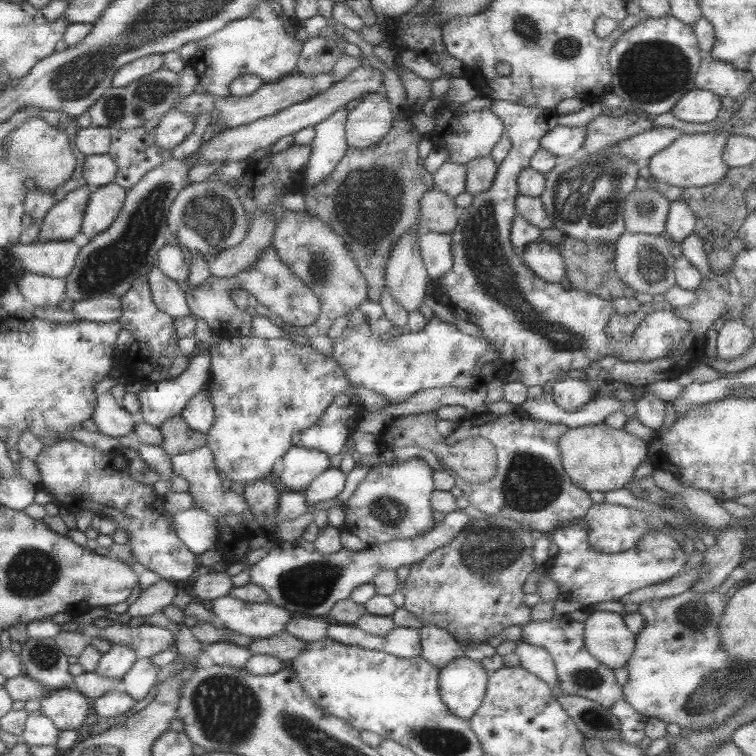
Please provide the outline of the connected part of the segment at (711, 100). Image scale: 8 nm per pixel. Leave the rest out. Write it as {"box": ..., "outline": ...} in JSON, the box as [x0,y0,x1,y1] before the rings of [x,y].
{"box":[670,88,721,123],"outline":[[[693,88],[677,100],[670,113],[681,122],[709,123],[716,119],[721,108],[720,99],[715,94]]]}

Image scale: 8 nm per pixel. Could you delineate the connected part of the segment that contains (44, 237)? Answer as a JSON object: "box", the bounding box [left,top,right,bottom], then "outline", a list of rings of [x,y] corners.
{"box":[34,186,89,244],"outline":[[[81,186],[51,206],[38,226],[39,233],[34,244],[72,240],[80,232],[89,195],[89,189]]]}

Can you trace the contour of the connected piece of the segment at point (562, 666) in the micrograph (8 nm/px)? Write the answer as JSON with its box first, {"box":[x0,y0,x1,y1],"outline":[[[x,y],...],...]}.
{"box":[521,614,646,745],"outline":[[[567,614],[556,615],[547,621],[531,622],[521,628],[523,643],[543,648],[554,664],[556,678],[560,690],[568,695],[575,695],[596,702],[604,710],[607,710],[619,722],[619,741],[625,744],[639,745],[643,738],[643,728],[646,718],[633,710],[623,699],[621,686],[613,677],[613,671],[593,658],[585,651],[583,645],[584,624],[570,619]]]}

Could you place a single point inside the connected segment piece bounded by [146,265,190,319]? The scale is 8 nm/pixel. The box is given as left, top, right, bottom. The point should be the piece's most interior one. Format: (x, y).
(166, 294)

